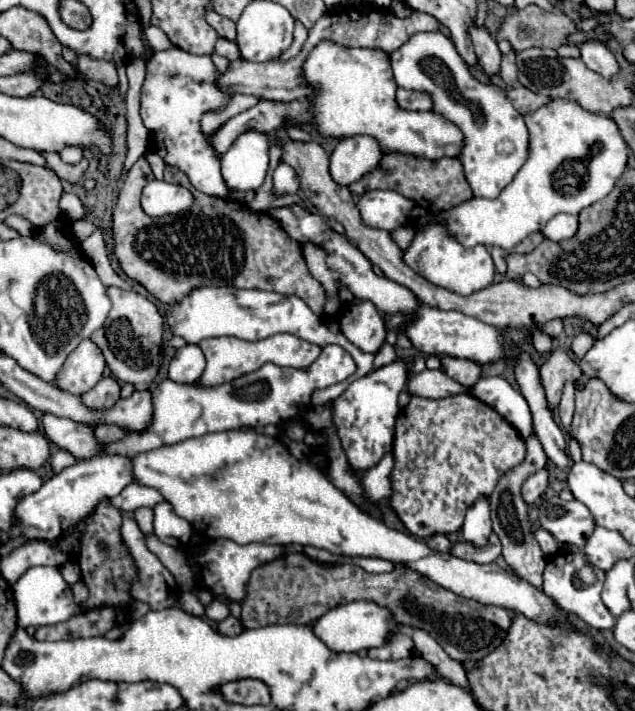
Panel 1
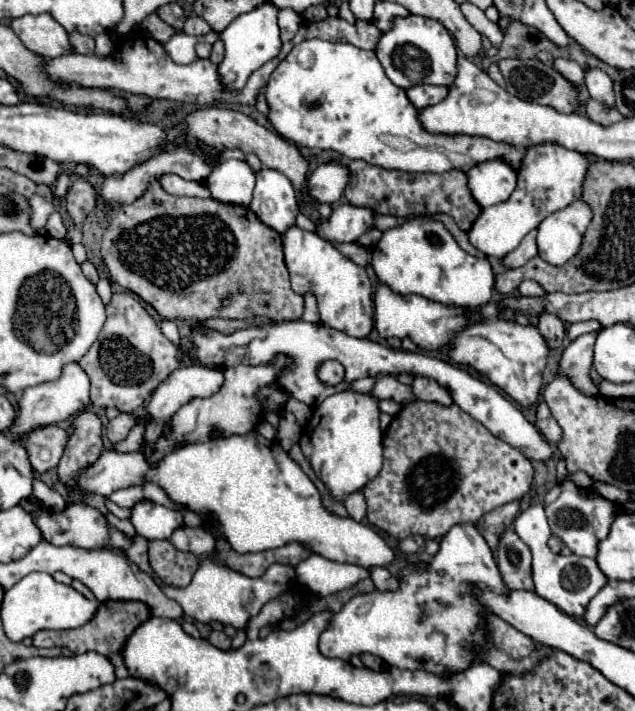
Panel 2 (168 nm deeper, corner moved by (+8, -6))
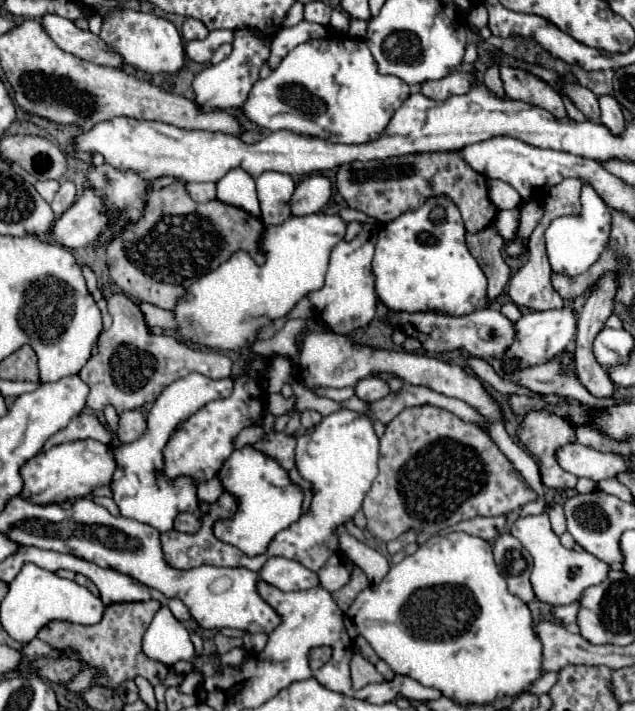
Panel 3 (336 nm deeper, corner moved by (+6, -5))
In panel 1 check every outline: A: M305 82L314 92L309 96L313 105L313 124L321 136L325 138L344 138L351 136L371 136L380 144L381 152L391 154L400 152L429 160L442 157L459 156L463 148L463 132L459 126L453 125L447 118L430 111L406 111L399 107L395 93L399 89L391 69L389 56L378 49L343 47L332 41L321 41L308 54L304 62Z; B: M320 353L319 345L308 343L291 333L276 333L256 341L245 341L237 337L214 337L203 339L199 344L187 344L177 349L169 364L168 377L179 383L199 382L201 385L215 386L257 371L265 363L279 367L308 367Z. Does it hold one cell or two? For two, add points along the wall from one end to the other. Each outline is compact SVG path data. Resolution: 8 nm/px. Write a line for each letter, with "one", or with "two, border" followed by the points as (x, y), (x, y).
A: one
B: two, border (199, 344), (198, 346), (203, 352), (205, 359), (205, 366), (199, 376), (199, 381)

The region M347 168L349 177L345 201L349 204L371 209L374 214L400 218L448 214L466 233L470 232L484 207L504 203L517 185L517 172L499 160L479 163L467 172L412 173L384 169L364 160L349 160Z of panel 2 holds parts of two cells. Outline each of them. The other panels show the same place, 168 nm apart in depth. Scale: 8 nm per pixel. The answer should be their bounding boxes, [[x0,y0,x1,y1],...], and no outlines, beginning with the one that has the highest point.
[[345,160,483,233],[466,160,517,208]]

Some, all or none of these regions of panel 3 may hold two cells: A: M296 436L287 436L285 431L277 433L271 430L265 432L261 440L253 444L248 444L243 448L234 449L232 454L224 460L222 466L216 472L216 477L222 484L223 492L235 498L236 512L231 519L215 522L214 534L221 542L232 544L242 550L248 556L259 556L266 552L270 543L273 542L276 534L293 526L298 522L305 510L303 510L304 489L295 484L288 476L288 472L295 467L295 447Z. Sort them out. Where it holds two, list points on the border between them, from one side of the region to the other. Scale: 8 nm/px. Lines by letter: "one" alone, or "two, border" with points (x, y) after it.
A: two, border (253, 446), (275, 457), (288, 471)

